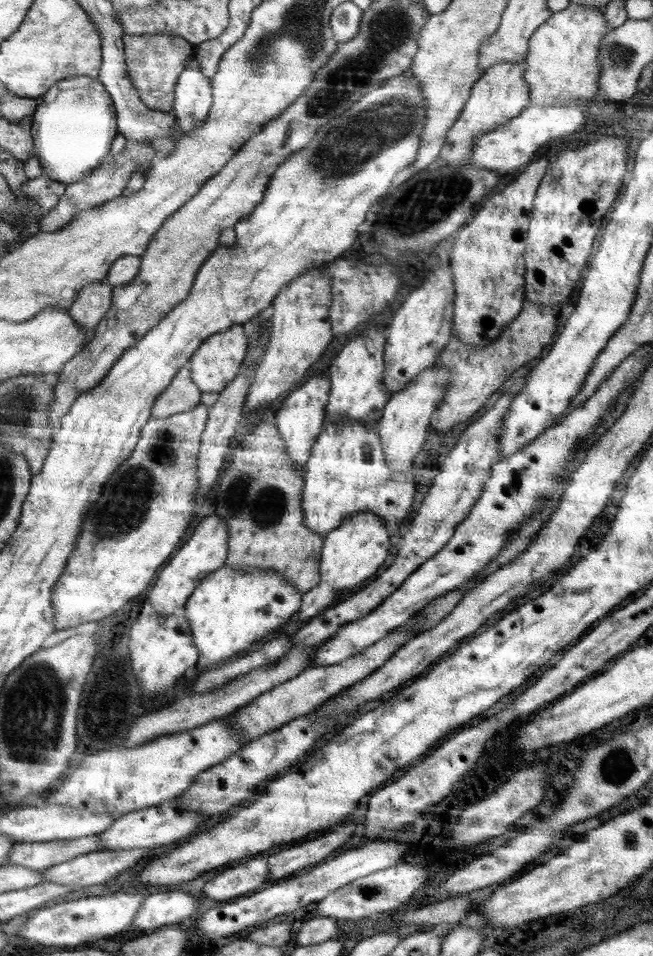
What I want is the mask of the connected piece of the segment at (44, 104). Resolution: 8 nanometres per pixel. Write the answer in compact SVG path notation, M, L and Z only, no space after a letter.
M76 76L54 84L33 112L32 136L37 160L50 180L67 185L90 175L109 156L118 134L117 112L109 92L97 78Z

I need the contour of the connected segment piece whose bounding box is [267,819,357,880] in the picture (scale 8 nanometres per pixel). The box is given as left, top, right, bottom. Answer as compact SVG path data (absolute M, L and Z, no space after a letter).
M348 819L338 824L332 830L311 837L310 842L288 848L280 854L268 856L268 880L280 880L290 874L298 874L302 870L323 862L331 852L334 852L353 836L357 822Z

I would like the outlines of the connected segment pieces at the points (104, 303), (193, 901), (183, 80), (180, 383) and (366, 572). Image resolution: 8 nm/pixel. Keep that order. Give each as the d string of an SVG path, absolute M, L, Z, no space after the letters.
M108 280L88 283L78 291L78 298L69 308L74 321L93 334L98 324L102 324L106 311L112 306L113 288Z
M182 890L150 894L149 898L142 902L142 907L138 910L138 915L134 916L134 923L130 924L129 929L156 930L156 928L164 927L164 924L179 924L182 920L190 918L198 908L200 908L200 898Z
M195 56L186 61L174 91L172 114L176 117L181 134L199 126L209 115L213 103L210 77L200 71Z
M187 366L178 370L170 384L155 400L152 418L163 419L173 414L188 412L200 404L201 390L191 379L191 372Z
M370 510L348 516L348 520L342 526L323 537L319 582L330 584L338 592L362 584L364 580L374 576L388 558L391 548L390 535L386 520L382 520Z

